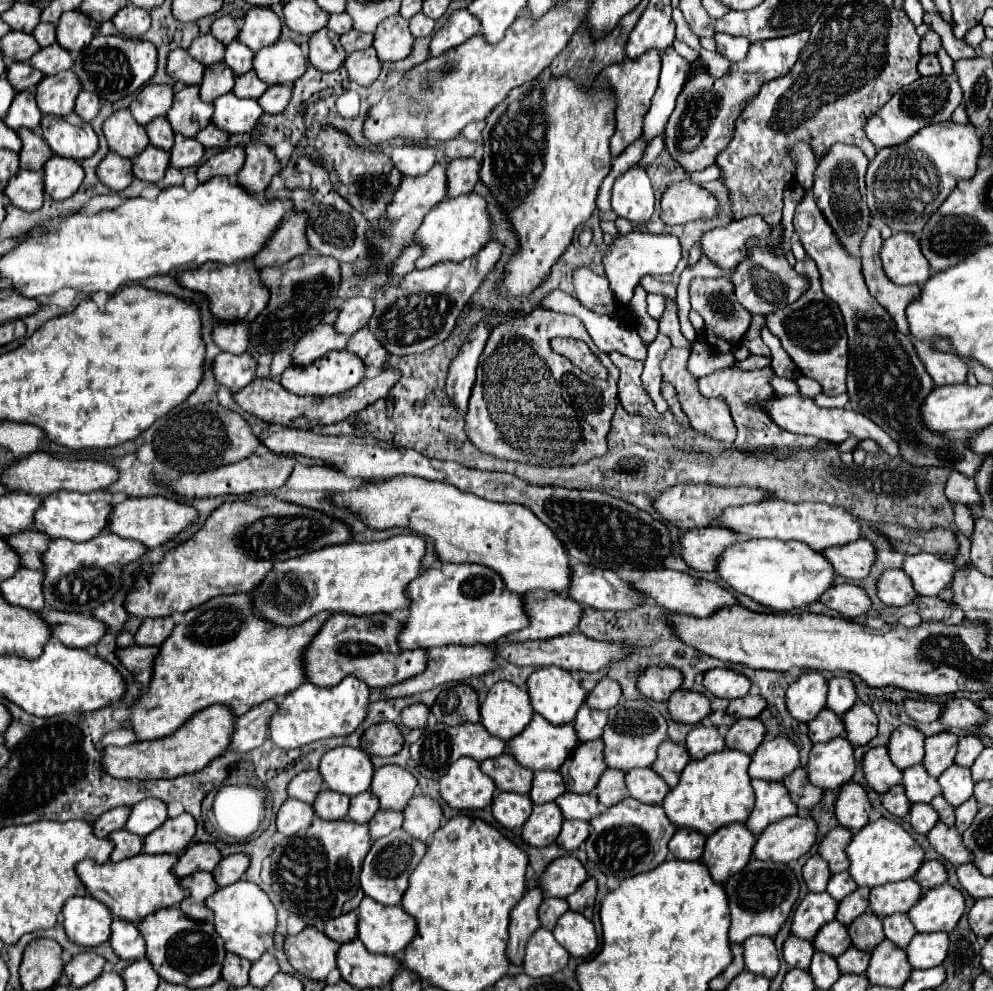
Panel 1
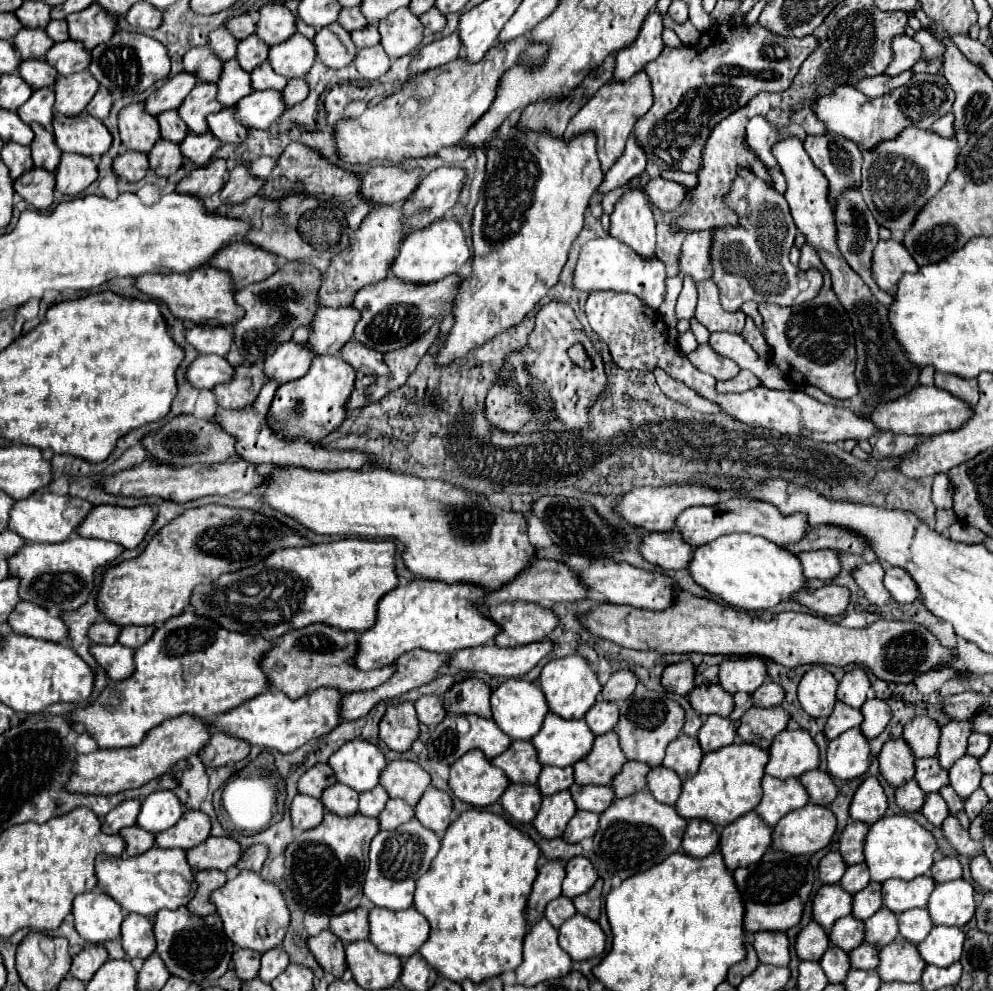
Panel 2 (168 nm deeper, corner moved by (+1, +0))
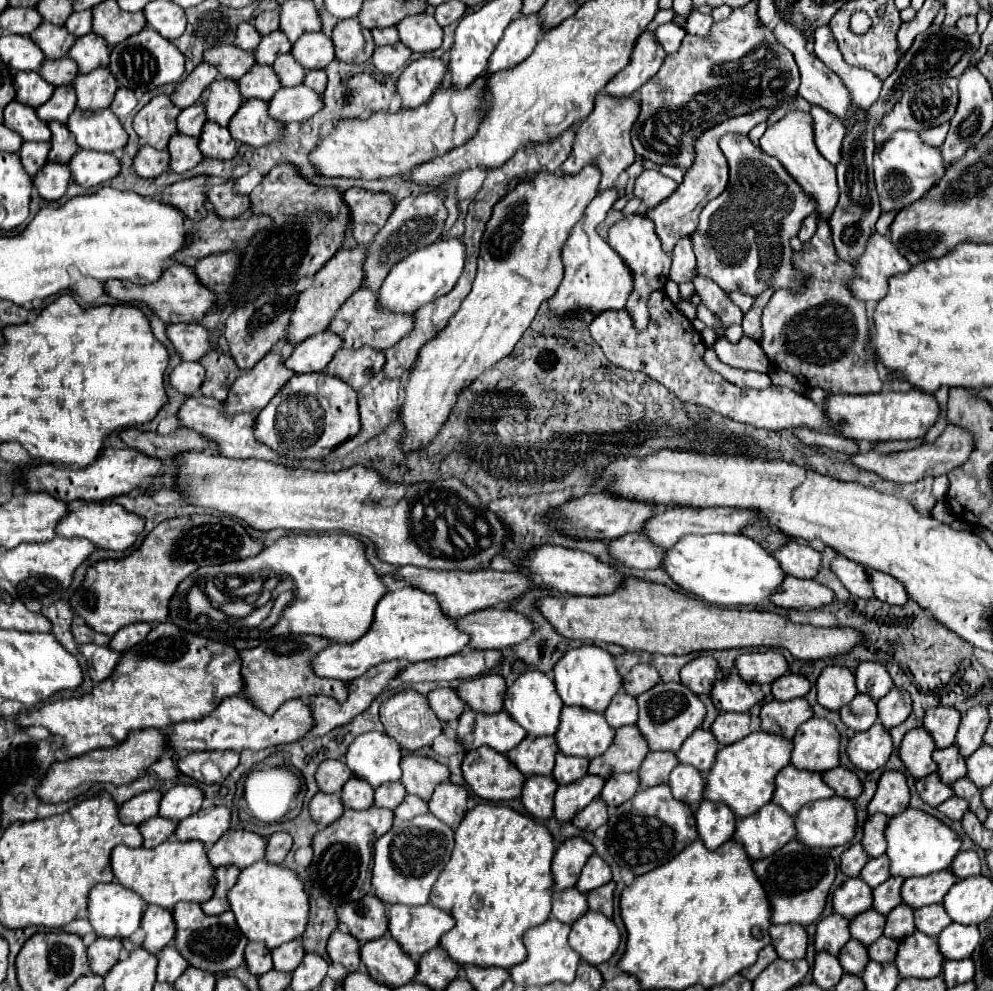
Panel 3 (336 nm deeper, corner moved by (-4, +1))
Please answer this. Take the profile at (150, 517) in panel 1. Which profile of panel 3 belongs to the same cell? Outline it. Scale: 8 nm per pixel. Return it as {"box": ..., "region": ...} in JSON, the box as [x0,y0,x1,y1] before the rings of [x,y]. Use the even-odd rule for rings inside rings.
{"box":[57,501,145,551],"region":[[[107,501],[107,503],[83,503],[79,509],[71,511],[65,517],[65,523],[61,523],[61,529],[57,527],[57,535],[61,537],[85,537],[97,547],[113,549],[113,551],[127,551],[137,541],[137,535],[143,531],[145,519],[137,513],[125,511],[121,505]]]}

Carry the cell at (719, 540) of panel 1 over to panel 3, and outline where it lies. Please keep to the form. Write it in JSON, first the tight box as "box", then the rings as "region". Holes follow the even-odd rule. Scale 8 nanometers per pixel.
{"box":[609,533,665,569],"region":[[[627,533],[609,543],[609,553],[635,569],[659,569],[663,567],[665,549],[657,547],[643,533]]]}

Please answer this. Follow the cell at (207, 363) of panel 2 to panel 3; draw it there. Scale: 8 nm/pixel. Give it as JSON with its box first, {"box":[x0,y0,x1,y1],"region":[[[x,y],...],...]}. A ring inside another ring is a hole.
{"box":[169,361,205,395],"region":[[[197,361],[189,363],[181,363],[173,369],[173,373],[169,375],[169,383],[179,391],[179,393],[185,393],[185,395],[193,395],[195,391],[201,389],[201,383],[205,379],[205,367]]]}

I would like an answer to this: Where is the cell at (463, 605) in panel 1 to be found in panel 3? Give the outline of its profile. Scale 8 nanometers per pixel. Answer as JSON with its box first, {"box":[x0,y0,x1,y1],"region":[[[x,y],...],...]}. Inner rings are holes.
{"box":[313,585,469,681],"region":[[[405,585],[397,591],[389,591],[387,595],[383,595],[383,599],[377,603],[373,625],[359,641],[347,645],[333,643],[331,649],[325,649],[317,655],[317,659],[313,661],[313,669],[321,677],[351,681],[383,661],[405,659],[409,663],[419,663],[429,659],[441,659],[463,651],[467,645],[469,635],[457,627],[455,619],[441,611],[435,595]]]}

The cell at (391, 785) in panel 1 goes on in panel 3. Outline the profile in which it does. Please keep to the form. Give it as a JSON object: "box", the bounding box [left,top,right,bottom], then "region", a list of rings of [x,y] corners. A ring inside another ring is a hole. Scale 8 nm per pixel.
{"box":[401,755,449,801],"region":[[[421,755],[403,757],[401,769],[403,769],[401,783],[405,791],[419,795],[423,801],[429,801],[435,787],[449,777],[449,769],[445,765]]]}

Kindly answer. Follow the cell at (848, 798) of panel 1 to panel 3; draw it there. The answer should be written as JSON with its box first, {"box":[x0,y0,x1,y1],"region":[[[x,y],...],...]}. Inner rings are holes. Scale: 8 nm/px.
{"box":[867,771,909,817],"region":[[[885,771],[877,781],[877,791],[867,805],[867,813],[873,815],[877,811],[885,813],[887,817],[895,815],[895,809],[877,809],[877,807],[905,807],[909,805],[909,787],[905,775],[899,771]]]}

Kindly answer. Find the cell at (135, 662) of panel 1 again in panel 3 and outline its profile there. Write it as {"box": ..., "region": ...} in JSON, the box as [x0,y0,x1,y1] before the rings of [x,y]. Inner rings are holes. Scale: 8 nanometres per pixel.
{"box":[79,643,123,683],"region":[[[93,643],[81,645],[79,651],[85,655],[85,659],[89,663],[89,675],[95,683],[105,681],[115,671],[115,667],[119,665],[119,661],[123,657],[123,653],[115,653],[109,647],[99,647]]]}

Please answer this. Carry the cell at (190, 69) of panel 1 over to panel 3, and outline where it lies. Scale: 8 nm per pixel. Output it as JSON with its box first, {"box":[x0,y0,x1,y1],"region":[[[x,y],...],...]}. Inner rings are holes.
{"box":[203,45,255,81],"region":[[[221,45],[221,47],[207,49],[203,53],[203,61],[217,67],[221,77],[233,81],[245,75],[245,71],[249,71],[249,67],[255,63],[251,51],[241,51],[235,45]]]}

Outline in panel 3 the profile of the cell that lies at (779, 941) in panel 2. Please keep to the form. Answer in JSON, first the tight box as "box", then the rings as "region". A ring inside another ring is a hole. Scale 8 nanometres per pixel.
{"box":[769,925,807,961],"region":[[[773,925],[769,929],[771,945],[775,947],[779,959],[793,961],[803,959],[807,951],[807,933],[801,925]]]}

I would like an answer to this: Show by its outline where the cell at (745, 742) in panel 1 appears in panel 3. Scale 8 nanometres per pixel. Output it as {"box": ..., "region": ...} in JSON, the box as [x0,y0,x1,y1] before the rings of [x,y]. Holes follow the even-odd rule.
{"box":[761,699,813,739],"region":[[[805,699],[791,701],[769,701],[761,707],[761,731],[783,735],[785,739],[793,739],[797,727],[805,723],[813,715],[809,703]]]}

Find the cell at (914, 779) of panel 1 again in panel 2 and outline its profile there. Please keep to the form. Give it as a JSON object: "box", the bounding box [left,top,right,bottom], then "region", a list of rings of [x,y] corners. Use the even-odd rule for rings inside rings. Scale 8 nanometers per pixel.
{"box":[916,756,948,794],"region":[[[936,756],[920,758],[916,760],[916,782],[926,794],[938,792],[942,786],[948,784],[948,770],[940,768],[940,762],[936,760]]]}

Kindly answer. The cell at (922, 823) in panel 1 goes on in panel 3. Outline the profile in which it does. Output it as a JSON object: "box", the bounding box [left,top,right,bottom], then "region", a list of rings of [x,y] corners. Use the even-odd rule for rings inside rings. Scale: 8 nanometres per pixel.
{"box":[937,797,967,821],"region":[[[949,797],[945,803],[941,803],[937,807],[945,817],[949,817],[951,821],[959,821],[963,817],[963,813],[967,811],[967,801],[959,799],[959,797]]]}

